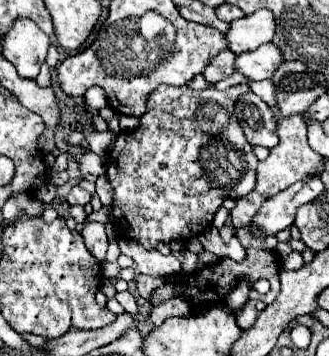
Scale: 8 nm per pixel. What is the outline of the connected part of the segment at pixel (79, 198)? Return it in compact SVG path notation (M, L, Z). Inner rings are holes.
M76 185L76 187L72 187L72 189L70 189L70 193L68 193L68 197L66 197L66 199L68 199L68 203L70 203L70 205L86 205L86 203L90 203L90 199L92 199L92 197L90 197L90 193L88 193L88 191L84 191L82 187L78 187L78 185Z

